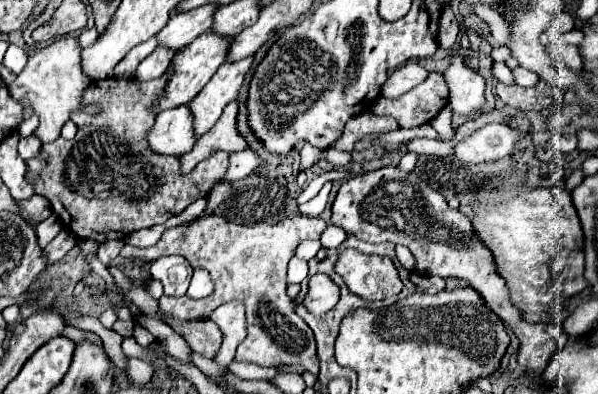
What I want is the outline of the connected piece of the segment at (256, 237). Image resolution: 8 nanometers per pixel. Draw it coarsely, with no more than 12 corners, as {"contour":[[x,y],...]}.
{"contour":[[321,217],[171,227],[123,257],[183,255],[213,301],[241,301],[237,361],[319,371],[287,295],[287,263]]}

